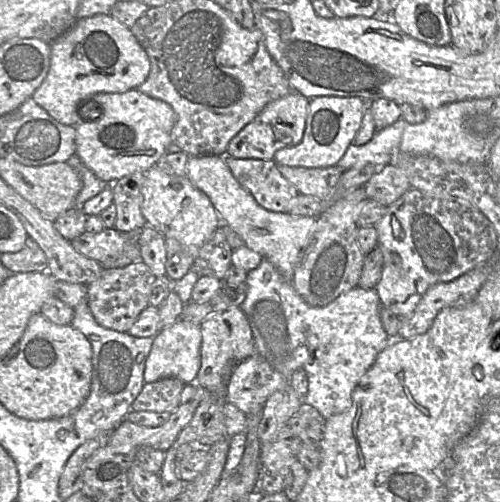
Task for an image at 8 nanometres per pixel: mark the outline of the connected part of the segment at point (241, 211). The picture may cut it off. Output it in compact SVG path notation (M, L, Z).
M227 156L189 157L187 178L209 197L223 224L233 229L244 245L272 263L286 282L292 282L299 256L310 238L317 217L292 216L262 208L234 178L225 162Z

